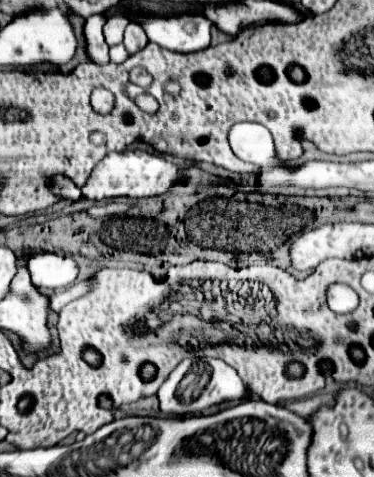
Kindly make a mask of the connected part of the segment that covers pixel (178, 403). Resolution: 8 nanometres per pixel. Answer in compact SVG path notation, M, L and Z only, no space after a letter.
M188 357L178 363L178 367L170 373L170 377L158 389L158 399L160 399L160 409L164 413L186 415L186 413L204 411L210 405L216 405L222 401L240 401L244 391L246 391L246 387L242 383L242 379L238 377L236 369L232 369L222 359Z

